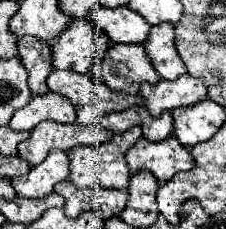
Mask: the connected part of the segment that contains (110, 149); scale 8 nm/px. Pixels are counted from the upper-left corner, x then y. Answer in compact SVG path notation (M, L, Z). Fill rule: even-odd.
M129 129L129 133L115 135L109 143L103 143L93 149L71 149L67 153L69 157L69 181L77 189L89 189L89 187L101 187L101 189L121 189L125 191L129 187L129 169L125 165L125 153L141 139L141 129Z

